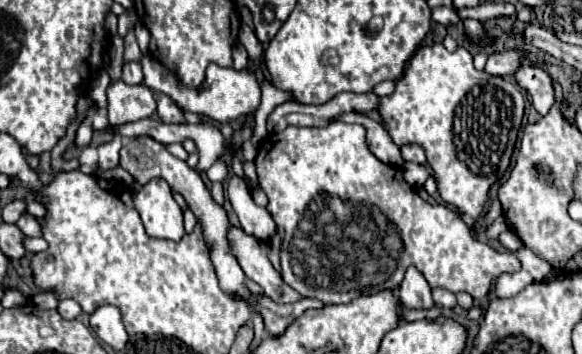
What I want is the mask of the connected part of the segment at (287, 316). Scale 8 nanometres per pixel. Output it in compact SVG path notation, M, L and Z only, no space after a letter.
M258 297L258 313L264 317L264 325L272 335L280 335L294 319L298 319L306 309L318 309L322 303L318 299L300 299L296 303L278 305L268 297Z

